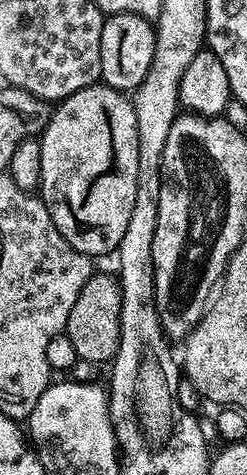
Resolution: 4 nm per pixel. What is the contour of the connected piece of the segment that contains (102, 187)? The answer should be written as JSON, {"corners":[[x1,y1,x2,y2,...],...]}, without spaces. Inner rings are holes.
{"corners":[[99,82,88,86,84,90,76,90,68,98,57,101,56,107,51,111,50,119,47,120,45,128,40,133,42,153,40,154,40,170,42,171,40,183,40,199,45,204,56,230,76,250,80,250,86,256,99,258,117,253,120,242,124,238,124,230,128,230,128,221,132,218,132,206,136,206,136,182,138,181,138,131,136,130,136,114,134,105,123,93,115,88,107,88]]}

